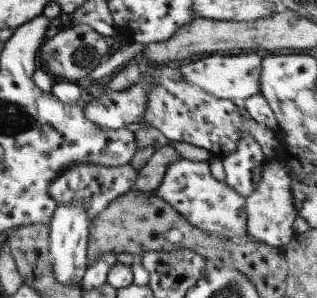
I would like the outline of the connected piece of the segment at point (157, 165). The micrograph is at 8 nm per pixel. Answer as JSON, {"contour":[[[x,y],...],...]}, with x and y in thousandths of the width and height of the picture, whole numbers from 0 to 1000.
{"contour":[[[530,483],[495,497],[454,547],[432,557],[432,591],[416,638],[476,648],[498,628],[524,557],[555,530],[562,520]]]}

